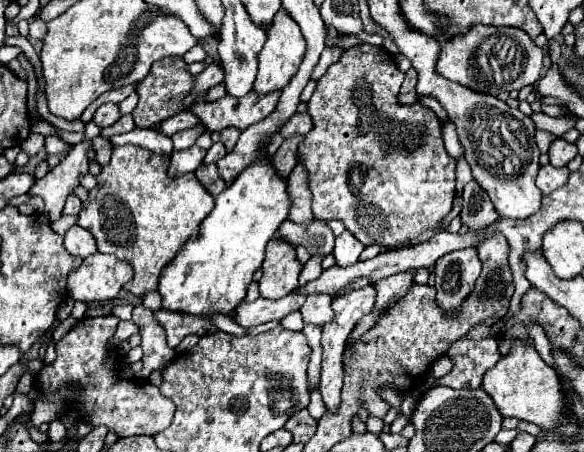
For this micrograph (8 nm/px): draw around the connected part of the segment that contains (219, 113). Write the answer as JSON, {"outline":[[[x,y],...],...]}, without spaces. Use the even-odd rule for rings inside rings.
{"outline":[[[254,90],[242,98],[226,94],[216,102],[196,102],[190,110],[208,126],[210,132],[236,126],[240,130],[266,118],[278,104],[280,90],[272,94],[256,94]]]}

